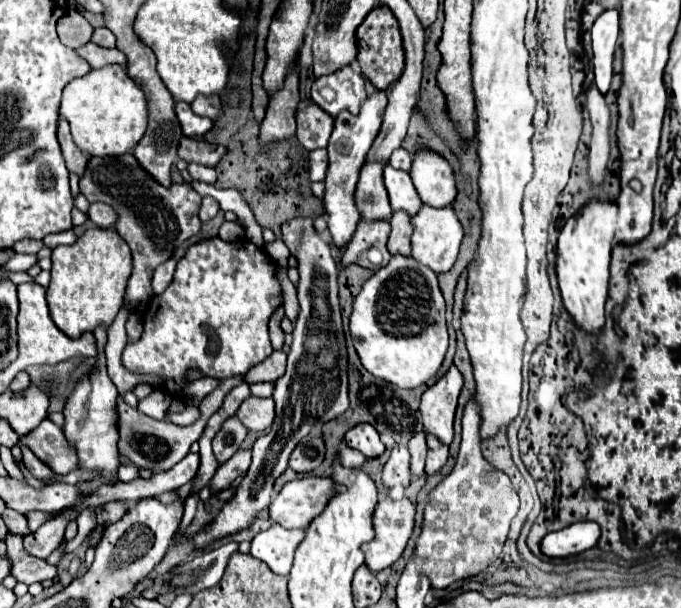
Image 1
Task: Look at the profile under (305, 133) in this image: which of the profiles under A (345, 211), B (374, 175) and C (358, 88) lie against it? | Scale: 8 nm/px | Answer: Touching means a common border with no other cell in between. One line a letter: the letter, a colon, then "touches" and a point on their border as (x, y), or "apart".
A: touches (331, 133)
B: apart
C: touches (324, 110)

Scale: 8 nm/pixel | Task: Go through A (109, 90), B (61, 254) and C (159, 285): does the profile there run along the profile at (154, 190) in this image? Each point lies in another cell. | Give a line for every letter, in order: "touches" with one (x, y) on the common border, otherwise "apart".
A: touches (110, 155)
B: touches (132, 262)
C: touches (155, 271)

